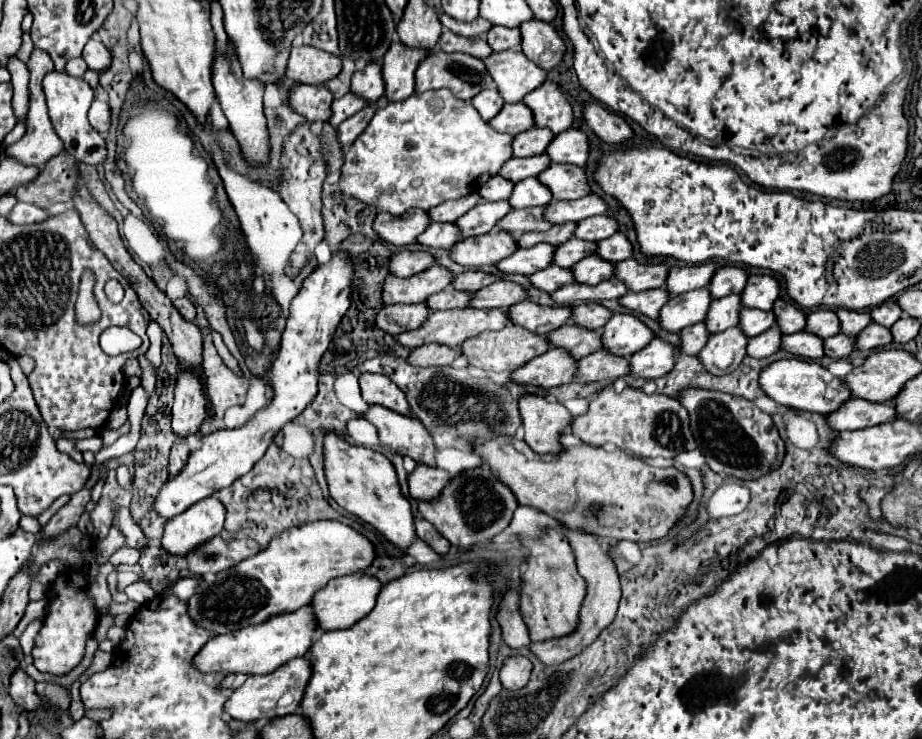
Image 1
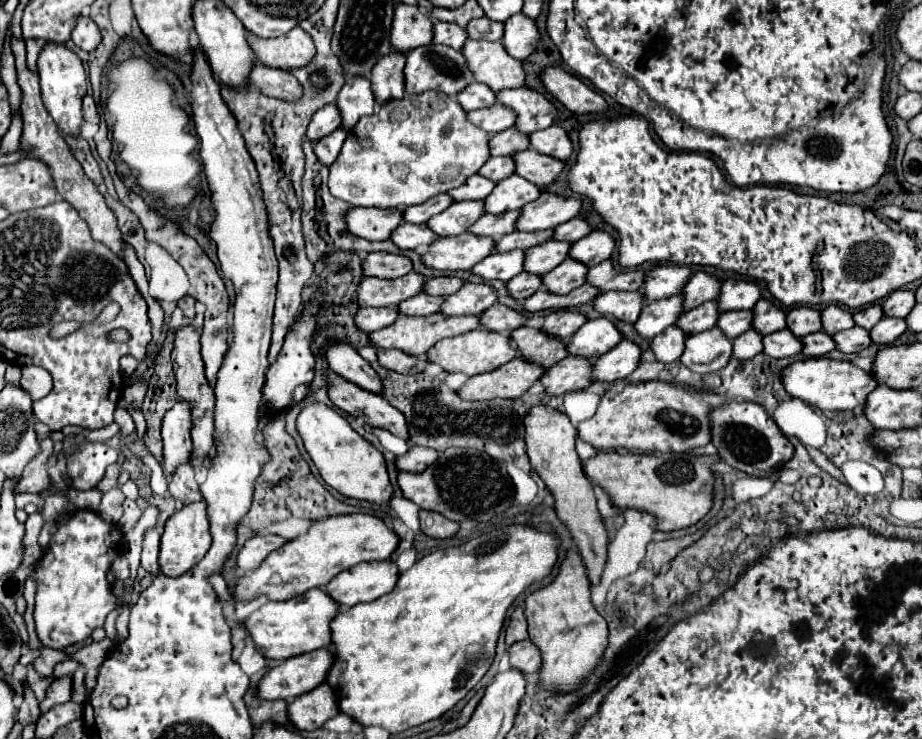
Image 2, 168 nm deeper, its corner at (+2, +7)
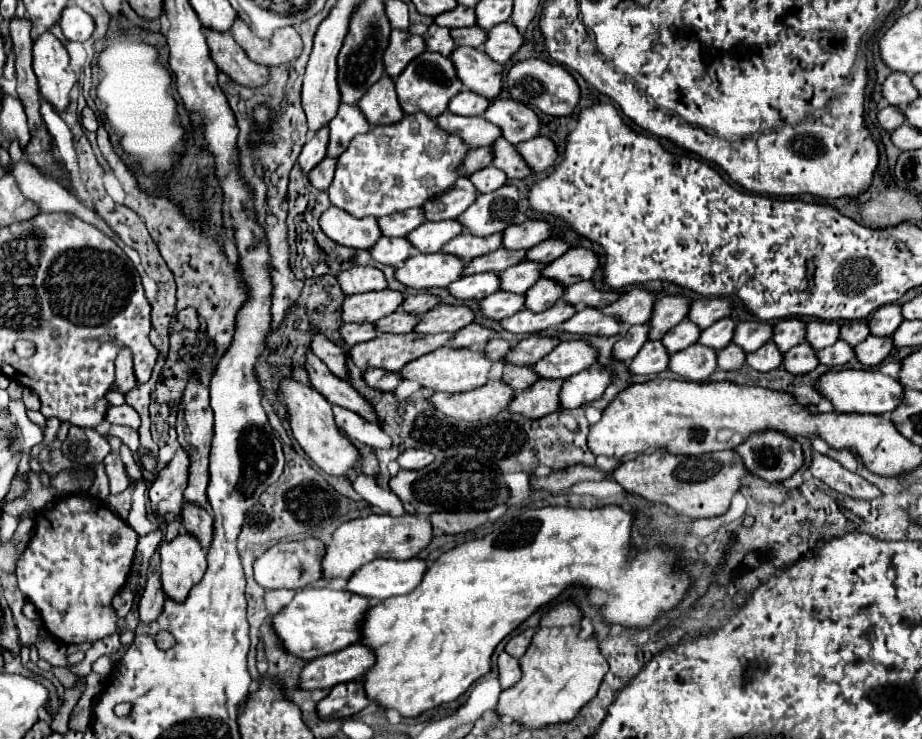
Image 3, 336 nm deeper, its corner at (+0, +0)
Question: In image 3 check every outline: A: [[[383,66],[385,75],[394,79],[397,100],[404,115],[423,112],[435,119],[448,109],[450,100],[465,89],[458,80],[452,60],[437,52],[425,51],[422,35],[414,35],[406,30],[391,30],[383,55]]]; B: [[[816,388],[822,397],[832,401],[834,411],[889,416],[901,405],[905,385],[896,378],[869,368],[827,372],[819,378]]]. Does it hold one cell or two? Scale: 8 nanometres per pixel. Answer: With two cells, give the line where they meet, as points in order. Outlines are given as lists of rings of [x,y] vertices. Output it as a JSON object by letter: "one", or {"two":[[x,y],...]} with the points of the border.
{"A":{"two":[[425,51],[416,55],[395,79]]},"B":"one"}

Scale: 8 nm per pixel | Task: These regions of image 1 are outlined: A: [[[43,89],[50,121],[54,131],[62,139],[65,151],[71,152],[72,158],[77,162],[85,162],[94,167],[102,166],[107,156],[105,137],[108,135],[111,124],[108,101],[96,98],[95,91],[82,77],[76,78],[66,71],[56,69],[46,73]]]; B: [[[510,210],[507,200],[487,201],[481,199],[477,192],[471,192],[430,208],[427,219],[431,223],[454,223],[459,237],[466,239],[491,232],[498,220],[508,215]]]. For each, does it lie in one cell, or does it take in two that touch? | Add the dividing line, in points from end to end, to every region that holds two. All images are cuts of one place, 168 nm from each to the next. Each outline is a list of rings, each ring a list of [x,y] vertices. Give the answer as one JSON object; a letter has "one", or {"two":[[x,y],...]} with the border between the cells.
{"A":{"two":[[95,97],[87,109],[86,118],[88,123],[104,137]]},"B":{"two":[[480,198],[467,211],[454,222]]}}

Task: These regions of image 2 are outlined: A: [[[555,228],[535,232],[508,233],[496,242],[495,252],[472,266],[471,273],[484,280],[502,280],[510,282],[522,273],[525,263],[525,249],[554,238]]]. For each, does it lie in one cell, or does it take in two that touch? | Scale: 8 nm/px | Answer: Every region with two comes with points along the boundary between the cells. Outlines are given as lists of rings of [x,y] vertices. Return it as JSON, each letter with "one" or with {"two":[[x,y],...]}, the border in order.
{"A":{"two":[[524,250],[515,248],[495,252]]}}

